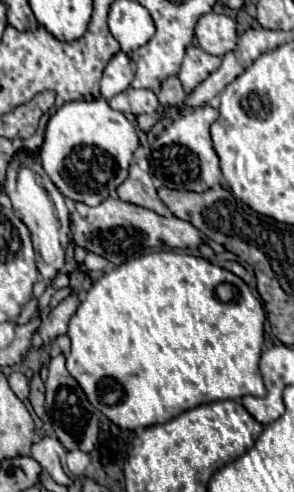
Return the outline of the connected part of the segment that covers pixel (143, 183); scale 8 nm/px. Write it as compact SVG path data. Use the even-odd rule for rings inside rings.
M135 162L131 164L129 178L117 188L117 194L125 202L131 202L141 208L149 208L161 216L171 216L169 208L159 200L151 176L147 172L143 172Z

